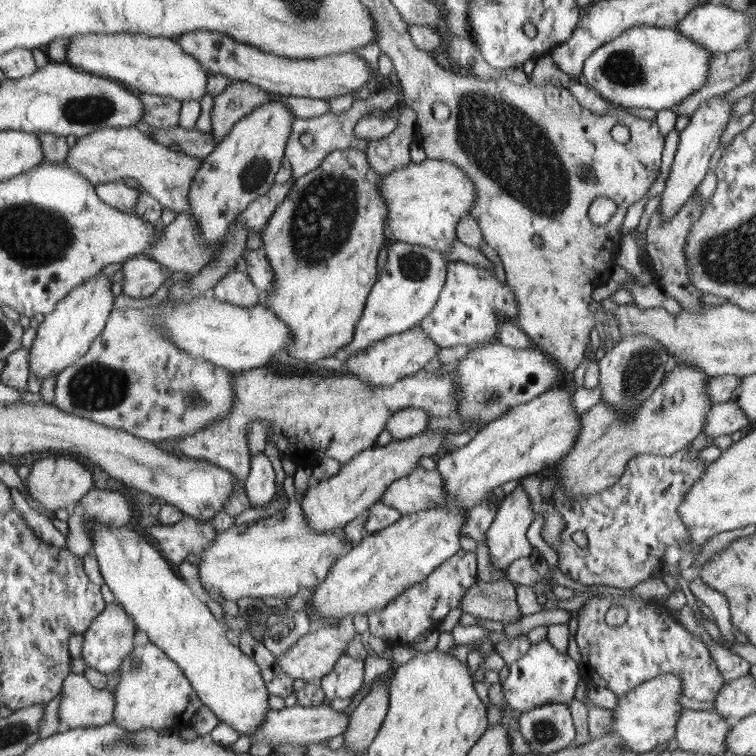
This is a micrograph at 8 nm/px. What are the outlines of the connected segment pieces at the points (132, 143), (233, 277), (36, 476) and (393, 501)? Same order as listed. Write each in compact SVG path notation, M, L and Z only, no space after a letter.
M132 126L106 127L77 137L74 146L68 149L65 163L95 185L130 177L163 208L178 214L188 211L190 201L187 198L190 198L192 182L195 182L202 159L192 158L180 151L173 152L162 142Z
M241 266L228 272L214 285L211 292L214 298L239 307L260 304L260 294L260 290L254 286Z
M66 455L48 457L29 465L30 474L23 482L24 488L28 490L30 496L40 502L46 510L60 510L60 508L71 509L80 499L84 498L92 488L92 476L87 468L74 462L74 458L66 458Z
M419 464L407 476L390 483L379 500L402 515L437 507L444 501L446 488L437 469L426 470Z

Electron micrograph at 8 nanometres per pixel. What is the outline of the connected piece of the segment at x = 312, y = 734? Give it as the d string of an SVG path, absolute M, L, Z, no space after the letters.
M328 703L318 707L295 705L292 708L284 707L282 710L270 709L265 713L261 725L258 725L258 729L250 736L250 745L264 743L268 744L271 750L286 744L291 746L314 745L345 734L348 720L349 716L344 715L342 712L334 712Z

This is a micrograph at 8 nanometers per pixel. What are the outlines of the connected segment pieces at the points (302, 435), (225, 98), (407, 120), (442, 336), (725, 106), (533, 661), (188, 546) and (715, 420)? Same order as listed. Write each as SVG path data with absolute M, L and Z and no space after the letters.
M264 366L233 373L232 390L236 395L226 417L208 423L208 427L202 427L196 433L157 443L168 454L180 450L184 456L206 460L230 472L236 483L228 503L224 503L224 512L232 516L251 506L245 481L251 472L252 454L248 448L248 432L252 422L268 422L268 442L278 448L281 459L297 463L314 456L328 457L345 465L354 456L376 446L376 438L396 411L412 407L422 408L434 416L450 416L456 413L458 401L456 369L444 375L419 370L392 386L372 388L348 372L334 373L320 380L318 376L284 376Z
M234 80L214 97L214 107L211 110L212 131L209 134L219 143L226 133L230 133L234 124L267 101L267 91L248 81Z
M406 105L406 107L401 109L398 125L396 125L396 129L392 130L392 133L384 138L368 141L366 149L368 164L372 164L372 168L380 175L388 175L394 169L406 167L412 163L412 159L410 158L410 143L416 140L417 126L418 116L416 116L416 112Z
M456 261L447 264L447 280L443 290L440 291L439 300L433 310L420 323L421 330L432 343L440 348L458 346L474 347L480 344L491 345L494 338L498 338L500 320L516 322L519 312L518 299L508 283L500 282L498 278L482 268L480 264L468 264L468 262Z
M725 93L708 98L706 102L700 104L698 110L690 117L688 126L680 133L678 148L674 152L674 161L670 165L670 173L665 184L660 187L663 194L661 194L658 211L664 223L673 220L675 215L688 204L688 200L695 194L698 185L706 176L710 158L719 147L720 137L734 116L732 111L735 105L736 103L726 100Z
M548 641L533 644L528 652L509 666L508 677L502 683L506 703L519 713L526 713L549 703L570 704L576 698L580 684L579 664L568 654L562 654Z
M184 515L174 525L148 526L146 532L150 538L154 538L156 546L162 548L164 556L177 564L186 560L190 553L202 553L217 533L212 522L195 519L190 515Z
M730 400L712 405L712 410L708 411L708 420L704 423L704 434L710 438L722 436L722 434L732 434L748 426L750 420L748 416L740 410L736 402Z

